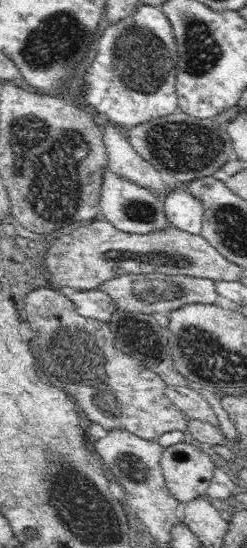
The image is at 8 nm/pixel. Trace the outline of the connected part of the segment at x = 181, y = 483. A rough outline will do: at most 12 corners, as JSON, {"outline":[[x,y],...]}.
{"outline":[[190,440],[160,463],[180,502],[206,497],[219,468]]}

